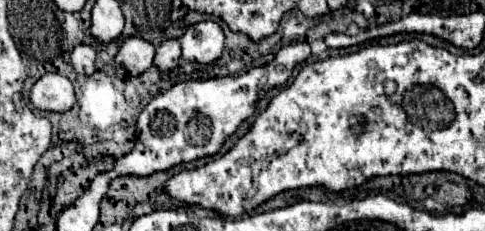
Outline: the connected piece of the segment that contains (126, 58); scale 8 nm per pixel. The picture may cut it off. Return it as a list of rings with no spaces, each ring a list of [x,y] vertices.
[[[128,37],[124,39],[124,45],[116,55],[116,69],[124,75],[136,77],[142,75],[146,69],[150,69],[152,59],[154,59],[154,47],[148,41],[140,37]]]

